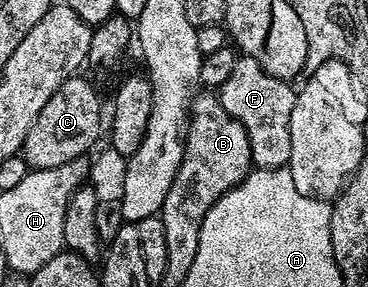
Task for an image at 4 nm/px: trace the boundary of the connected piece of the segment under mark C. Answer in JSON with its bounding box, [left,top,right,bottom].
[22,78,100,168]

